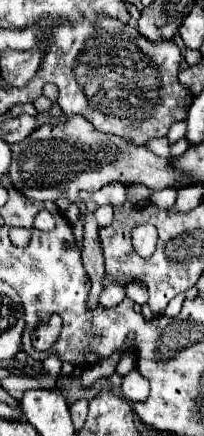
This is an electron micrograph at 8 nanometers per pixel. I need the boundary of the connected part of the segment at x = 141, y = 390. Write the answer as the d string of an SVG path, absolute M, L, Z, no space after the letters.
M133 368L127 376L123 376L121 390L123 390L125 398L129 398L131 402L139 402L139 400L147 398L147 394L149 394L149 382Z

